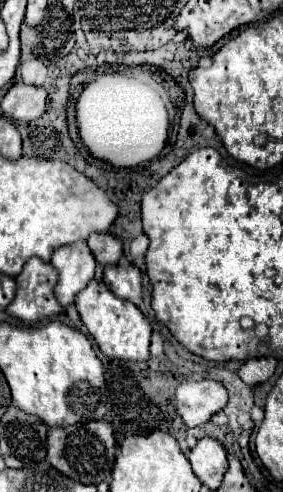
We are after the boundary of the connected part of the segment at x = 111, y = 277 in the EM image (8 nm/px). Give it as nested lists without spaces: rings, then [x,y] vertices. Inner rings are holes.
[[[135,264],[107,266],[103,280],[109,286],[109,290],[113,294],[117,294],[119,298],[125,298],[125,300],[131,300],[133,304],[139,304],[143,292],[141,292],[141,272]]]

